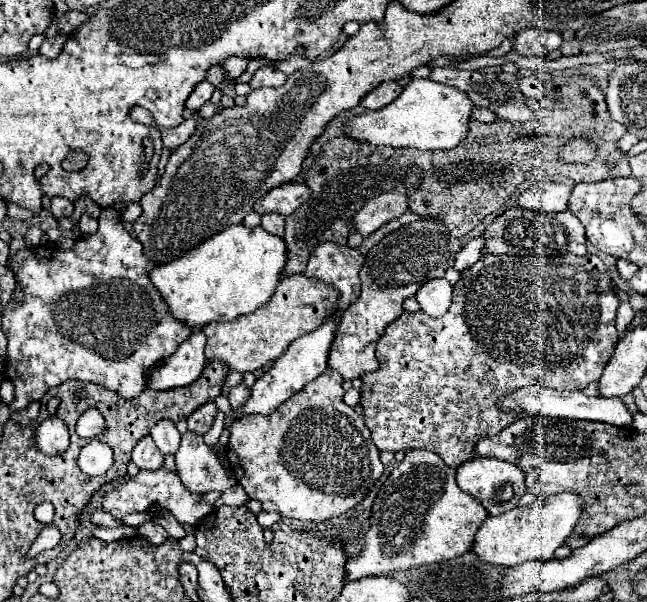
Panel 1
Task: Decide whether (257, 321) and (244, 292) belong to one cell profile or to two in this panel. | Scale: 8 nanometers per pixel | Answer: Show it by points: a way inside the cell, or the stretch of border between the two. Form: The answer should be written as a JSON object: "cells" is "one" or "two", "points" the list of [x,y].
{"cells":"two","points":[[201,329],[211,323],[229,322],[240,316],[255,312],[272,298],[273,293],[276,291],[276,286],[280,283],[283,275]]}

